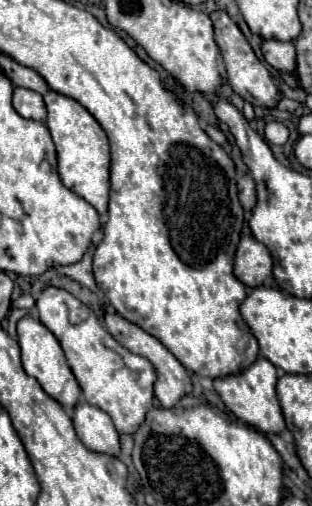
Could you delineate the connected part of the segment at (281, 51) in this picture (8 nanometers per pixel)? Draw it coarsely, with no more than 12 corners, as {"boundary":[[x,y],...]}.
{"boundary":[[262,41],[264,61],[278,71],[296,67],[296,49],[290,41]]}

